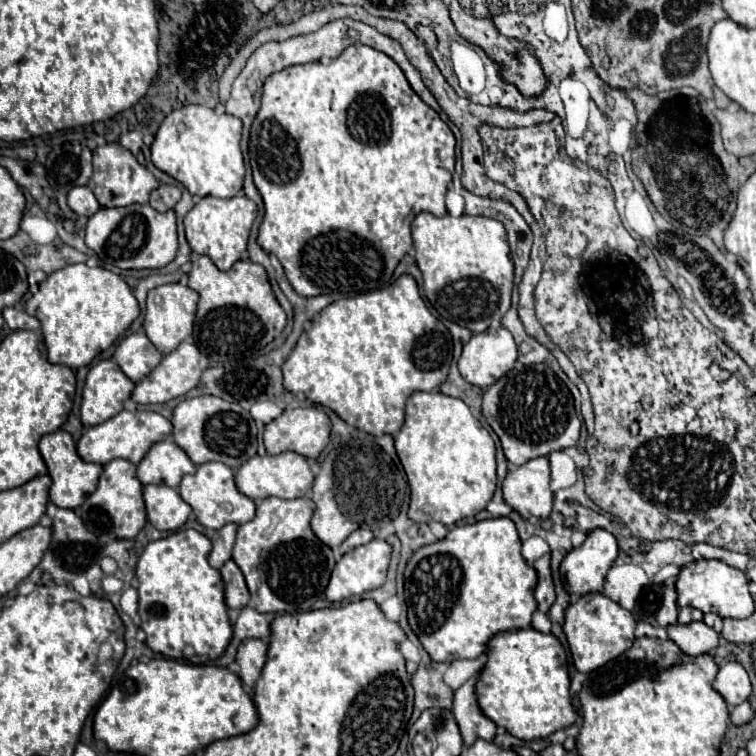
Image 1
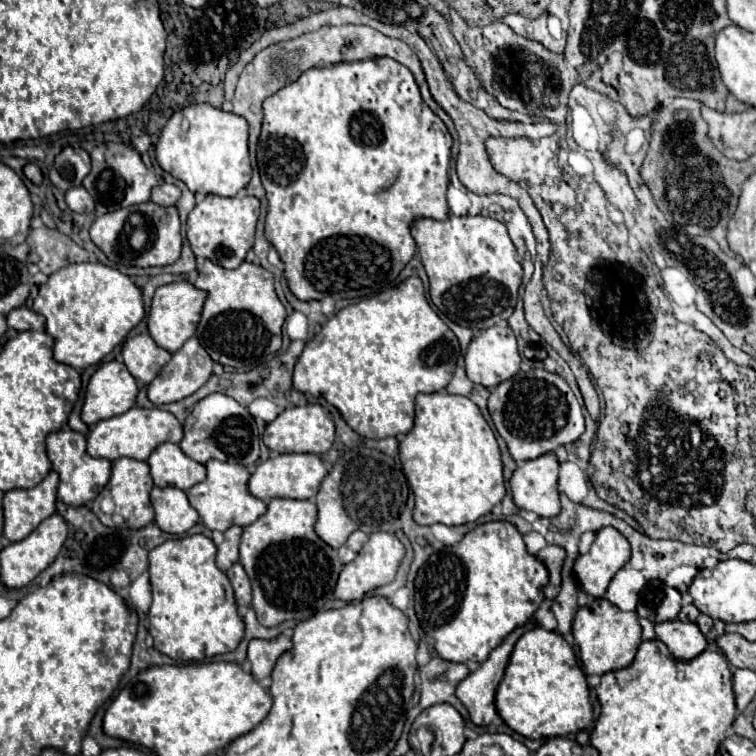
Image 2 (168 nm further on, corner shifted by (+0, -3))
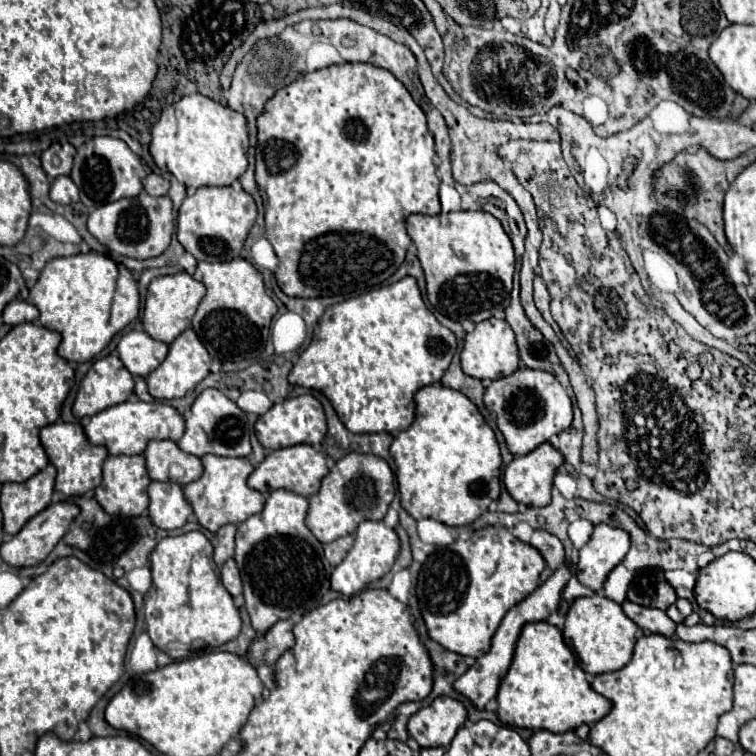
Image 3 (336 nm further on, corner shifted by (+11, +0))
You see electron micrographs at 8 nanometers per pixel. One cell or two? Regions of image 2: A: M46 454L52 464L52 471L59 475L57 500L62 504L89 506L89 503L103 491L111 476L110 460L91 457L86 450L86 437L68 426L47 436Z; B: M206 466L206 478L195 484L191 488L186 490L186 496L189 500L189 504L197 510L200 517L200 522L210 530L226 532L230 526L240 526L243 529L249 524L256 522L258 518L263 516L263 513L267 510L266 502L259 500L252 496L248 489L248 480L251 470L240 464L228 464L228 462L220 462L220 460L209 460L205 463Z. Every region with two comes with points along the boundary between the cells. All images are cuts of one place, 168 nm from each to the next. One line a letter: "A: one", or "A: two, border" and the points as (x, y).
A: one
B: one

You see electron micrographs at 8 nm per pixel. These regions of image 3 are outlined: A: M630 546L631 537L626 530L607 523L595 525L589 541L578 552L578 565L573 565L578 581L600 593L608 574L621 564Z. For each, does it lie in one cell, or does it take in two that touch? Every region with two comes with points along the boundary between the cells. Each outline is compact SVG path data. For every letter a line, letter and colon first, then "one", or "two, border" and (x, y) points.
A: one

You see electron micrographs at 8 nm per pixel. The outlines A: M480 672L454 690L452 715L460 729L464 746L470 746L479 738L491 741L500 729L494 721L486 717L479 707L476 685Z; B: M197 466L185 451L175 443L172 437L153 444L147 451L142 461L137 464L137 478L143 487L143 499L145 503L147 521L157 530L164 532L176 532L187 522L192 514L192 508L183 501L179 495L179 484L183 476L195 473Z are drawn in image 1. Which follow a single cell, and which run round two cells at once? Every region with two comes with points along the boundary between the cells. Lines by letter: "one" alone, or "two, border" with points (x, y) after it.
A: one
B: two, border (143, 485), (159, 483), (177, 488)

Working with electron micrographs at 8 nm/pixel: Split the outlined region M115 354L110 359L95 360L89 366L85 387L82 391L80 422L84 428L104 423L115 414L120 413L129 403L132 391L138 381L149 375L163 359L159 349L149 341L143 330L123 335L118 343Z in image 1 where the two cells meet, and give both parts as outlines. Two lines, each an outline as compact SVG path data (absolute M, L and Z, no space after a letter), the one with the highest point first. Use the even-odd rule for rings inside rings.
M143 330L125 333L118 344L112 359L135 384L149 375L164 357Z
M112 358L93 361L86 378L80 406L84 428L104 423L120 413L136 385Z

